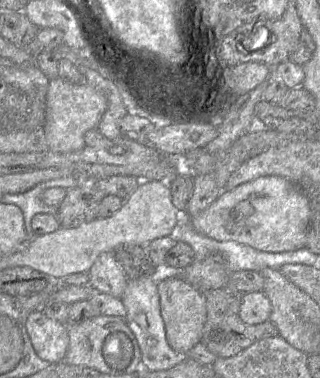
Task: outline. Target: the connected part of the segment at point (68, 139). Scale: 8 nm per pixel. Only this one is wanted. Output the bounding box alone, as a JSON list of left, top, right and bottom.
[44,77,107,153]

